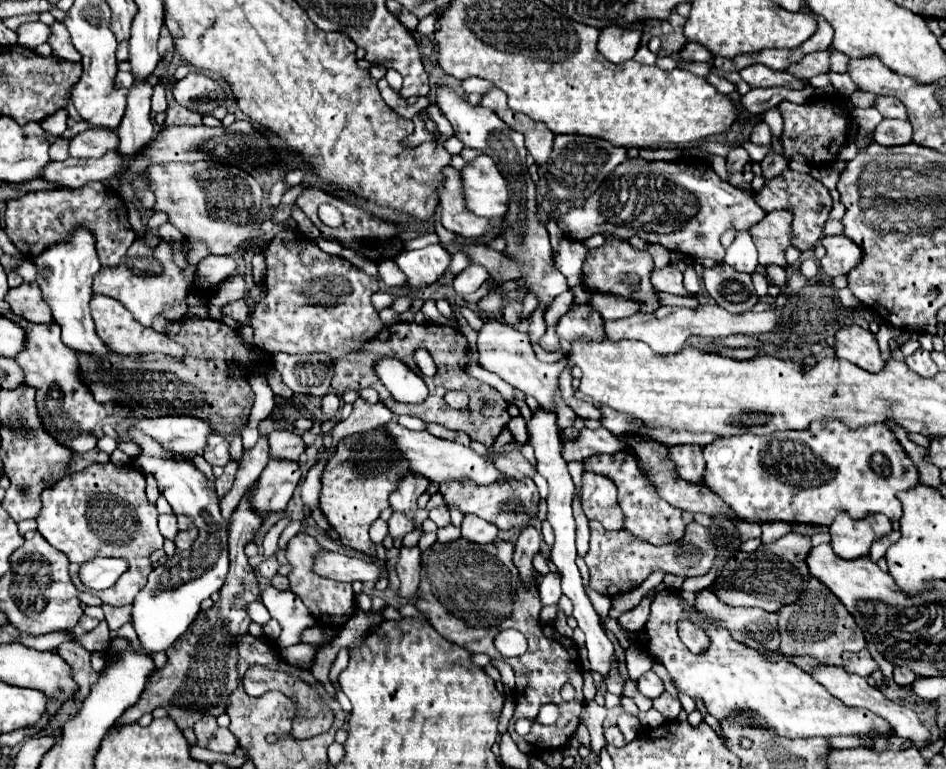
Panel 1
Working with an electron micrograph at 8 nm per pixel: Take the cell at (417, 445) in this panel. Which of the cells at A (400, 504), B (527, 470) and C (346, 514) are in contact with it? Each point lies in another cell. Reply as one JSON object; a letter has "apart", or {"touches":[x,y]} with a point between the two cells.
{"A":{"touches":[423,476]},"B":{"touches":[499,469]},"C":{"touches":[396,449]}}

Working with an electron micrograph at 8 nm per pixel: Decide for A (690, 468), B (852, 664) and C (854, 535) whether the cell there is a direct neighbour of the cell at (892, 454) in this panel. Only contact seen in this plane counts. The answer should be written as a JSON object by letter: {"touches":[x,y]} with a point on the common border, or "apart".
{"A":{"touches":[705,465]},"B":"apart","C":{"touches":[861,518]}}

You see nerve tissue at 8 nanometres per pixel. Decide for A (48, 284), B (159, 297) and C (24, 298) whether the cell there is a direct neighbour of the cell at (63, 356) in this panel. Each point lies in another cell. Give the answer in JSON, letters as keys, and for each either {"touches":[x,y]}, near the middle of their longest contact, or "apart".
{"A":{"touches":[62,340]},"B":"apart","C":{"touches":[30,320]}}

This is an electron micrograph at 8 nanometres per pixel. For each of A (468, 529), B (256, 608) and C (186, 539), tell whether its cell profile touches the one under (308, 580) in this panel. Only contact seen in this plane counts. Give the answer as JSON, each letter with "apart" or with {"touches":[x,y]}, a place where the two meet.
{"A":"apart","B":"apart","C":"apart"}

